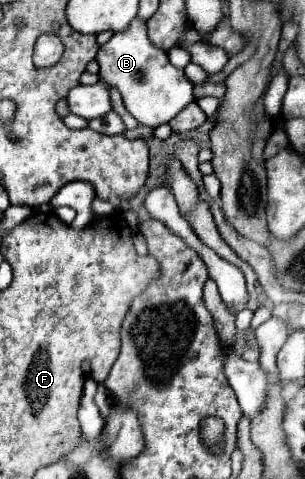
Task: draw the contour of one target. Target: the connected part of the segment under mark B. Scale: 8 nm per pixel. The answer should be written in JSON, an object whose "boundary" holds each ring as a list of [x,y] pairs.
{"boundary":[[[135,18],[125,32],[115,34],[107,44],[103,44],[95,60],[101,68],[99,78],[121,92],[127,112],[139,124],[157,128],[177,116],[183,106],[193,102],[193,84],[187,80],[181,68],[175,68],[169,62],[167,54],[161,48],[149,42],[147,26],[141,18]]]}

